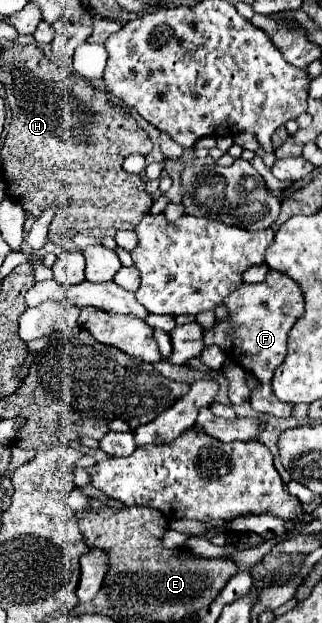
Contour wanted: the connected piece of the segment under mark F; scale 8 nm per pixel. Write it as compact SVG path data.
M269 271L265 281L255 283L255 285L243 285L235 295L227 297L227 309L231 317L227 321L217 321L213 331L205 331L207 339L205 345L219 345L235 363L239 363L243 369L251 371L261 387L251 395L251 407L257 413L269 413L279 418L291 416L293 405L277 401L271 387L275 367L283 363L285 351L287 351L287 333L289 327L295 323L295 313L303 313L303 293L299 291L299 285L279 273L279 271Z

